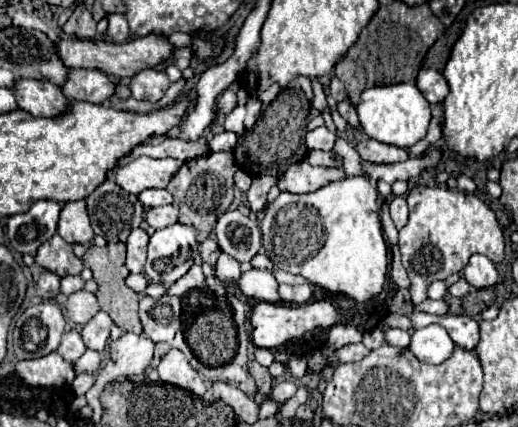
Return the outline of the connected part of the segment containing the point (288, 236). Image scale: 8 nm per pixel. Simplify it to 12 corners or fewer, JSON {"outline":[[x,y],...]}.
{"outline":[[364,175],[282,191],[260,225],[276,269],[368,301],[388,245]]}

